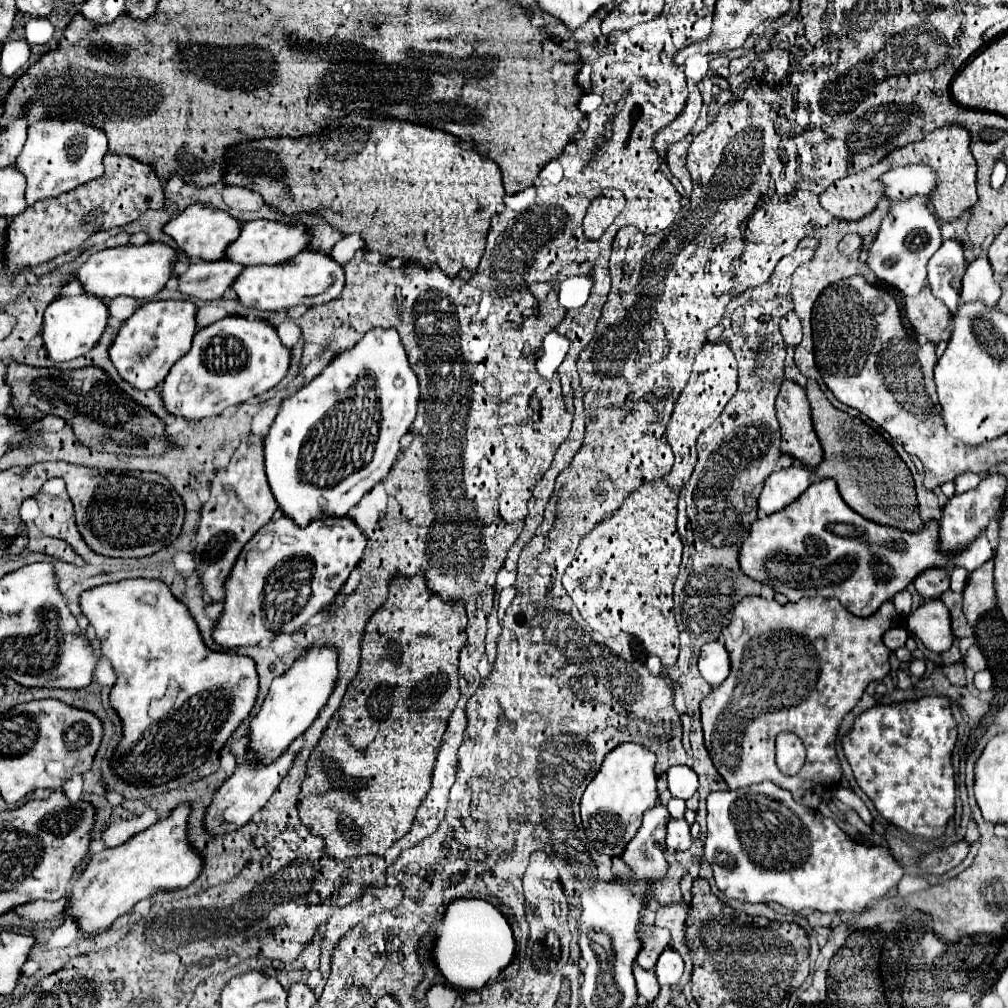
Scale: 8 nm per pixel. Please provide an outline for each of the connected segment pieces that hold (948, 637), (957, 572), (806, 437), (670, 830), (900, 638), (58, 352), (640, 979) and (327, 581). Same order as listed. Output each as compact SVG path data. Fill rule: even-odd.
M929 598L913 614L909 614L907 626L921 638L921 642L929 650L943 654L951 648L955 638L949 618L951 614L947 612L947 606L943 606L943 600Z
M953 568L949 576L951 576L951 590L963 592L963 588L965 588L965 584L967 584L967 570L963 570L963 568Z
M785 380L781 384L775 408L777 408L777 420L781 424L781 452L795 456L809 470L817 468L823 460L823 448L821 448L821 442L819 442L819 438L813 430L813 424L811 424L811 410L809 410L805 390L797 382Z
M669 820L667 824L667 848L677 850L677 852L685 852L691 848L693 840L691 840L691 832L689 832L689 824L687 820Z
M895 626L895 628L891 628L891 630L887 630L887 632L883 634L883 642L885 642L885 646L889 646L891 650L905 646L905 640L907 640L907 630L901 628L901 626Z
M81 294L73 298L67 296L55 298L47 306L43 320L43 344L49 350L49 358L55 362L67 362L89 352L101 338L103 330L107 328L107 318L109 318L107 304L101 298L91 298L91 294Z
M633 966L633 974L635 974L635 982L637 982L637 992L639 992L639 998L643 1002L653 1002L659 994L659 982L655 978L655 972L647 972L643 970L641 966Z
M277 512L247 542L227 578L225 610L213 630L215 642L235 648L259 644L279 632L293 634L333 602L349 572L359 564L365 546L367 536L349 516L295 526L291 518Z

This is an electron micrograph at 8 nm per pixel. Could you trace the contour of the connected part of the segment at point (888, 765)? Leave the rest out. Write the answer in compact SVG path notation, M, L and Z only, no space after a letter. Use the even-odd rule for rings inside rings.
M923 696L905 704L877 704L863 712L849 736L843 740L845 756L861 790L871 798L877 812L907 830L909 834L937 838L945 832L947 820L955 814L955 774L951 752L957 742L957 722L951 714L951 702L945 696Z

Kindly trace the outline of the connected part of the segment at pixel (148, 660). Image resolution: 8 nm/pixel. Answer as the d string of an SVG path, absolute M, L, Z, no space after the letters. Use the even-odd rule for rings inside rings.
M131 578L131 580L119 580L119 582L103 584L103 586L97 586L97 588L83 592L79 598L79 604L81 604L83 614L89 618L89 624L95 628L95 632L103 644L103 656L107 656L111 660L111 664L117 672L117 682L111 688L109 700L111 700L111 706L117 710L117 714L123 720L123 740L117 746L117 752L113 758L113 768L123 780L127 780L131 784L139 784L139 786L157 786L157 784L165 784L173 778L179 778L185 772L199 768L211 754L219 752L225 746L225 742L231 738L231 734L237 730L237 726L251 714L255 700L257 700L257 692L259 692L259 676L257 676L255 660L249 656L241 656L241 654L227 654L227 652L211 650L203 642L203 636L199 634L197 622L191 618L191 612L187 610L187 606L183 606L183 602L179 602L179 598L171 592L171 588L165 582Z

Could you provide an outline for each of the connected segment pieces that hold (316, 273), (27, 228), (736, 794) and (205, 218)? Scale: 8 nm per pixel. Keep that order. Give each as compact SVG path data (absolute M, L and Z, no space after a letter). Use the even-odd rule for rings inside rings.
M305 248L291 260L275 266L247 266L235 280L233 288L243 306L255 310L287 310L297 304L317 306L325 304L341 294L345 286L345 270L333 258L323 252Z
M107 154L105 174L87 186L79 186L59 198L39 200L15 218L7 226L7 248L3 256L5 274L13 276L21 270L35 268L61 254L79 248L91 234L125 226L141 216L149 208L163 206L163 182L155 176L151 166L137 162L123 154Z
M761 782L739 790L711 792L707 796L705 860L711 864L715 884L727 900L753 904L777 902L793 912L805 908L821 912L861 912L883 898L903 878L903 866L893 858L889 848L857 844L831 818L797 804L789 790L775 786L773 782Z
M193 204L185 208L177 218L173 218L167 226L165 232L177 242L177 246L189 256L189 258L199 258L199 260L221 260L225 258L225 250L229 244L233 244L239 234L241 234L241 222L227 214L225 210L217 210L205 204Z

